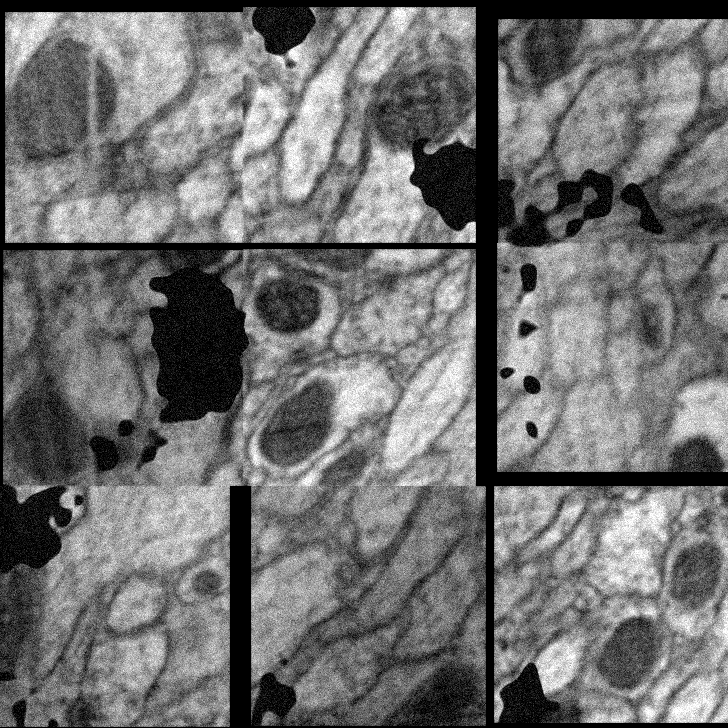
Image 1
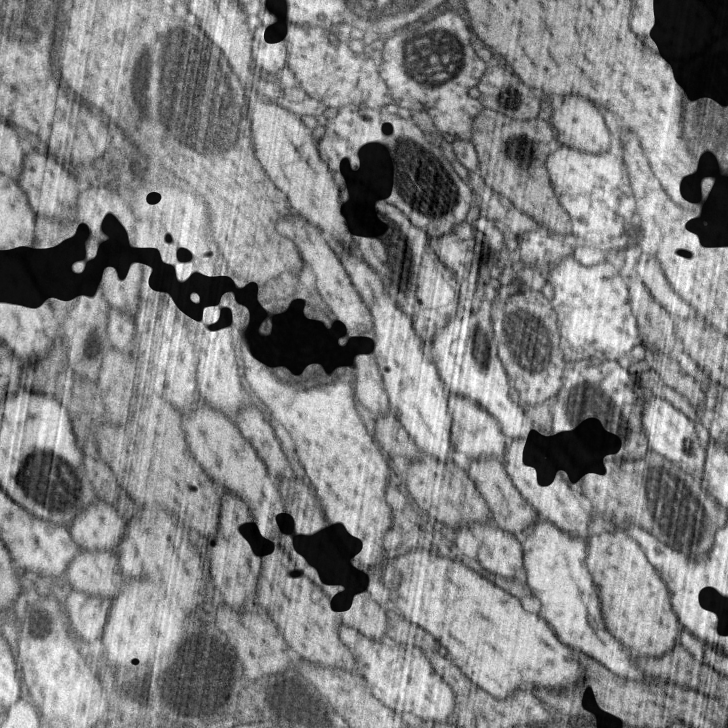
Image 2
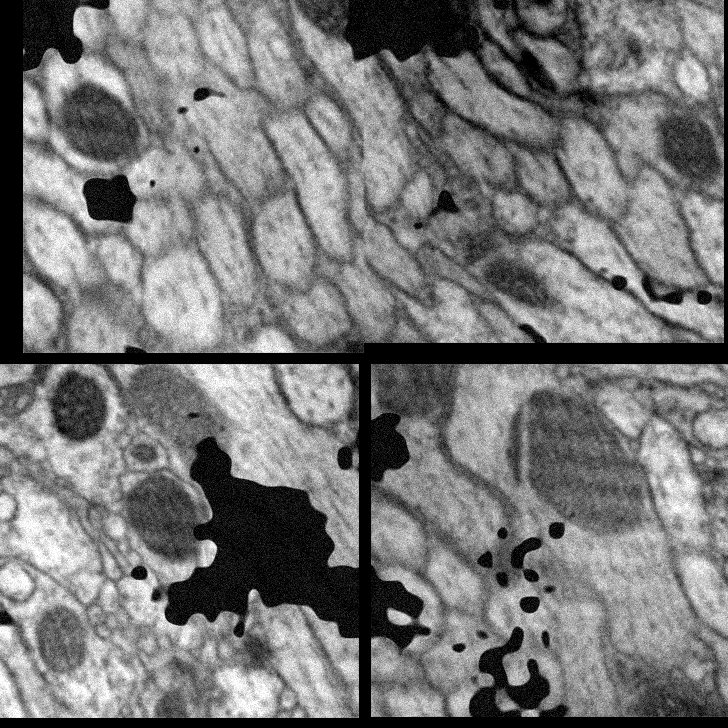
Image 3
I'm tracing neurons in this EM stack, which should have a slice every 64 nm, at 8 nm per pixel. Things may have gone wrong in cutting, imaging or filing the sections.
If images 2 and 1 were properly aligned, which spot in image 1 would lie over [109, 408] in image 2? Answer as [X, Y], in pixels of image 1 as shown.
[629, 394]

